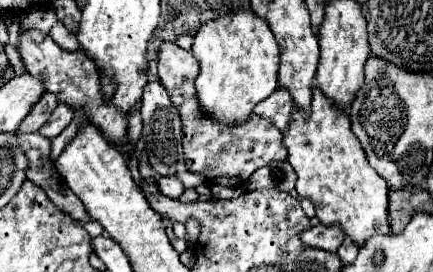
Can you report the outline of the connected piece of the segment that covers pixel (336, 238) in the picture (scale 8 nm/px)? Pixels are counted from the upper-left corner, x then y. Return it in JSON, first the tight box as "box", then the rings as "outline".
{"box":[300,226,344,252],"outline":[[[314,226],[306,232],[300,234],[302,242],[312,246],[312,248],[320,248],[320,250],[328,250],[328,252],[336,252],[344,240],[344,230],[340,226]]]}

